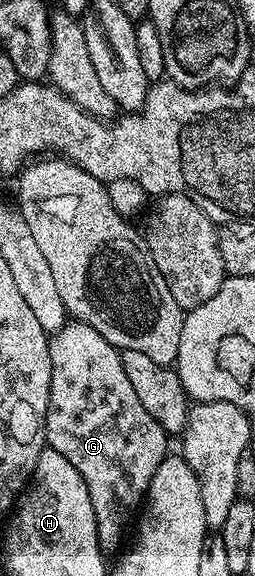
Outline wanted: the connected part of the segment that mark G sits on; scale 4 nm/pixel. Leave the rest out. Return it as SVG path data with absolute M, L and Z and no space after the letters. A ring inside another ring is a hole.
M81 320L67 322L60 330L49 336L49 353L51 354L51 390L49 391L49 412L45 416L45 443L59 454L63 454L63 458L67 458L67 462L71 462L71 466L75 466L75 470L79 470L79 474L87 486L87 494L91 494L91 510L95 510L97 545L101 547L102 553L110 554L109 552L113 551L116 553L122 547L120 544L121 539L125 536L125 527L128 526L129 519L132 518L133 511L137 508L137 503L140 500L142 503L146 499L151 478L155 478L155 470L159 470L159 466L166 463L165 455L169 452L170 433L165 432L163 426L159 426L159 422L155 422L155 418L151 414L147 414L147 409L144 408L143 402L139 402L139 397L136 396L135 390L131 387L131 381L128 380L127 373L123 370L121 352L109 344L107 338L103 338L103 334L99 334L99 330L87 326Z

